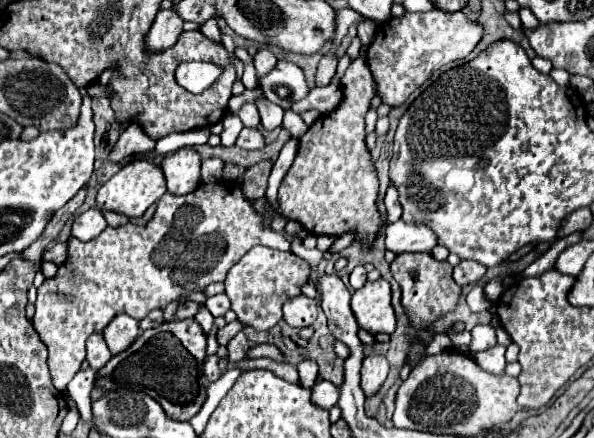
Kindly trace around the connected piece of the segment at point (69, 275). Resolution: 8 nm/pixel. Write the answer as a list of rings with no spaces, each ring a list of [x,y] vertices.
[[[218,181],[202,183],[188,195],[170,195],[160,197],[160,205],[152,221],[138,227],[132,223],[120,227],[106,227],[96,239],[80,243],[70,239],[68,261],[58,269],[56,277],[46,279],[38,289],[34,329],[40,339],[48,345],[48,367],[52,375],[52,385],[58,391],[64,391],[70,379],[78,373],[80,363],[86,357],[86,339],[92,331],[102,331],[118,313],[128,313],[134,319],[144,319],[152,309],[164,309],[170,301],[190,295],[194,291],[204,291],[206,285],[226,279],[226,273],[240,257],[250,251],[254,245],[266,245],[278,251],[290,251],[290,241],[264,225],[264,217],[254,209],[254,203],[248,201],[242,193],[240,183]]]

